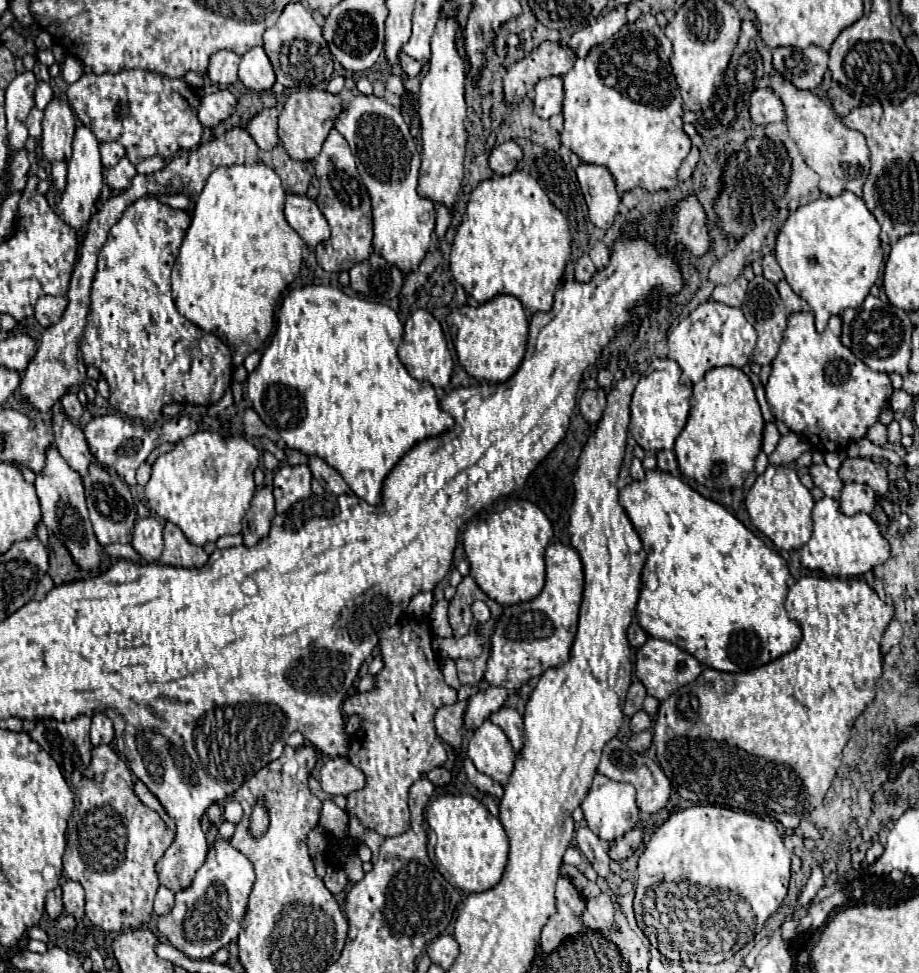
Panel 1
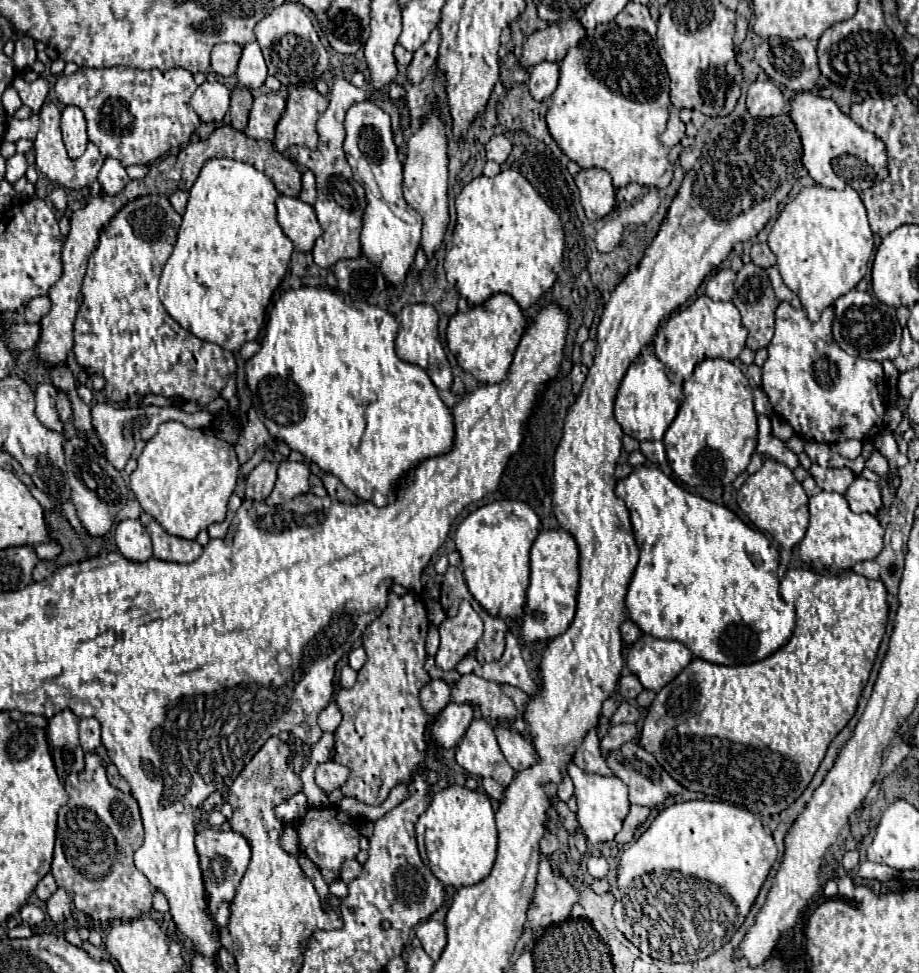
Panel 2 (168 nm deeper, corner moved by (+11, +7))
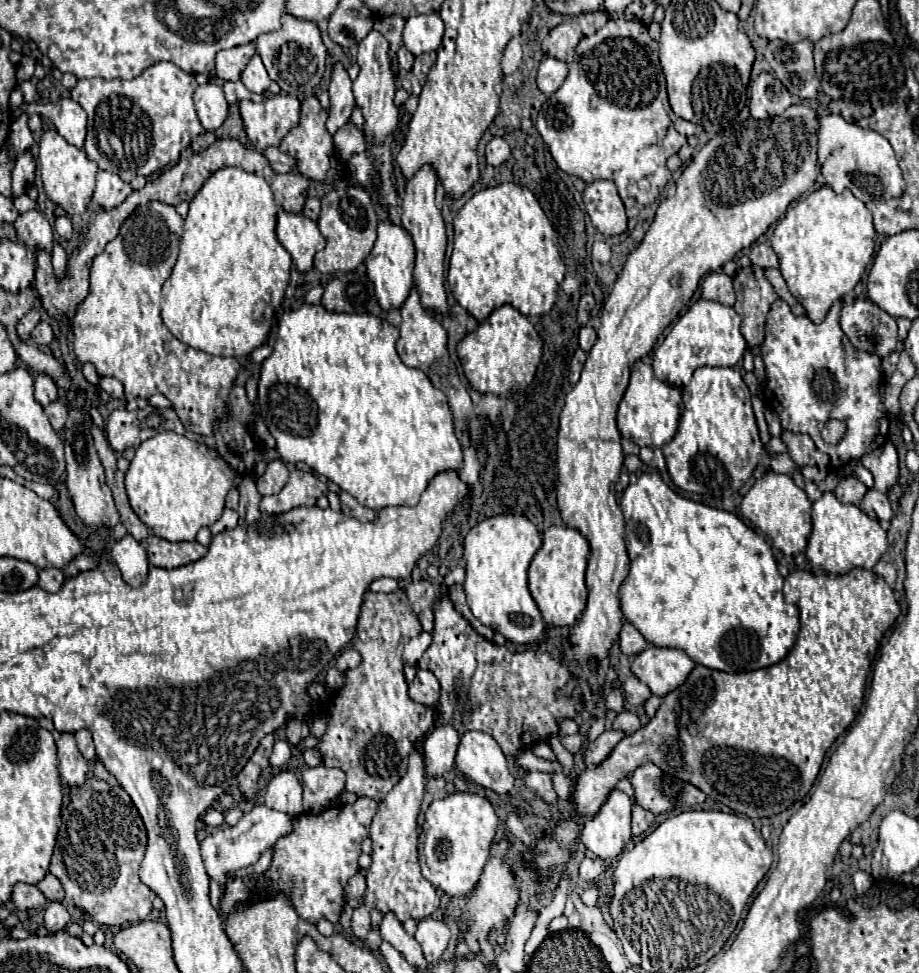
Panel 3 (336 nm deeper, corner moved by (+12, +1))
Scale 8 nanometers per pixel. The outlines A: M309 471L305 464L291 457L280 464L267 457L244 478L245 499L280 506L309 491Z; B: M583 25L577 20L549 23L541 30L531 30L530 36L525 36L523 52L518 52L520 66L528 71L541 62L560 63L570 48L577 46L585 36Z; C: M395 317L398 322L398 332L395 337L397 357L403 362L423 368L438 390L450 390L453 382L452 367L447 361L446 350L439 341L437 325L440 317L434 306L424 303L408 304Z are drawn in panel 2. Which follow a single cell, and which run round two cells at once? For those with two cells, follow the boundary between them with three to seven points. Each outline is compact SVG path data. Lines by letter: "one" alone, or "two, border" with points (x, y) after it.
A: two, border (277, 464), (275, 466), (275, 481), (264, 501)
B: one
C: one

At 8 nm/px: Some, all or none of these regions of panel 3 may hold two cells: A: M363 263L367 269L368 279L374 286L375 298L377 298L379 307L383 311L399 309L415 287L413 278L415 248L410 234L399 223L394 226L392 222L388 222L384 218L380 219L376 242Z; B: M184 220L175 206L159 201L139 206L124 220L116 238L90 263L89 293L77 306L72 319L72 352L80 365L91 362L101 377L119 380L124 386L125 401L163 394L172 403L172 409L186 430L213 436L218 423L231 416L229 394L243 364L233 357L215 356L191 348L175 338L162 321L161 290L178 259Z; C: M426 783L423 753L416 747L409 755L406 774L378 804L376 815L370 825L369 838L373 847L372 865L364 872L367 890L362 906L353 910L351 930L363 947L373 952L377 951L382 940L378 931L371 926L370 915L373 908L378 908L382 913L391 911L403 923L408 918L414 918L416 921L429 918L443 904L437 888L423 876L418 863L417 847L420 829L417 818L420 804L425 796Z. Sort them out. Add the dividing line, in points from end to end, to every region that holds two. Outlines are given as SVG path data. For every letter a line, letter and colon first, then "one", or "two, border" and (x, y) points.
A: one
B: one
C: one

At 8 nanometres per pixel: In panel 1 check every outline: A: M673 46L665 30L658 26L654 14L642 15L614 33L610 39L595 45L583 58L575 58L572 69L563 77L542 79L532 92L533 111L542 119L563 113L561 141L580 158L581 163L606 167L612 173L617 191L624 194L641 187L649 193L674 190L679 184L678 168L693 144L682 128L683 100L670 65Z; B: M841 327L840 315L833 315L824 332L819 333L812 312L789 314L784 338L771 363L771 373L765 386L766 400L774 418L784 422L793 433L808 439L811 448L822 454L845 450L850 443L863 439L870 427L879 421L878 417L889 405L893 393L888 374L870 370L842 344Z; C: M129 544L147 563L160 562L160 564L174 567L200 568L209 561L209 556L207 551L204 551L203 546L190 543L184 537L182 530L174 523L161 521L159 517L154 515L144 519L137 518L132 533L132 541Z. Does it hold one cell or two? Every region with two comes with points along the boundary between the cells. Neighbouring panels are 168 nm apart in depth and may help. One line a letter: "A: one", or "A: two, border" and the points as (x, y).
A: two, border (563, 78), (564, 95), (562, 112)
B: one
C: two, border (163, 521), (163, 549), (159, 561)

